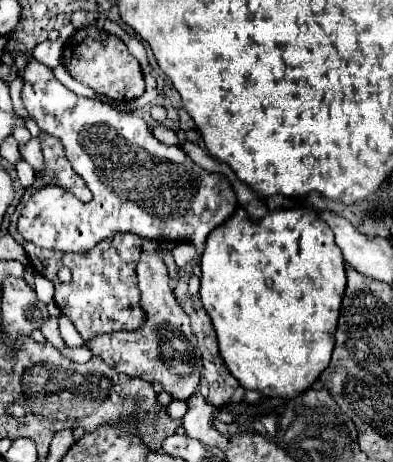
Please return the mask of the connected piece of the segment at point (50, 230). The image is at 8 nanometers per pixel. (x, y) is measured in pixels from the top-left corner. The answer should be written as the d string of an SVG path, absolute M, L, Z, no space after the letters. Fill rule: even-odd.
M29 56L27 64L19 70L19 76L23 78L21 98L29 116L37 122L37 126L43 132L61 140L73 170L85 180L87 188L93 192L93 200L89 204L83 204L59 186L47 185L40 188L25 202L25 208L17 222L17 232L27 242L33 242L35 246L47 250L87 252L97 242L113 238L117 232L133 232L141 238L159 242L187 242L193 244L201 254L209 232L221 226L233 214L235 202L229 180L223 174L207 172L201 166L197 166L179 146L161 144L151 134L143 118L119 112L95 98L77 96L53 76L53 70L49 66L37 62L33 56Z

